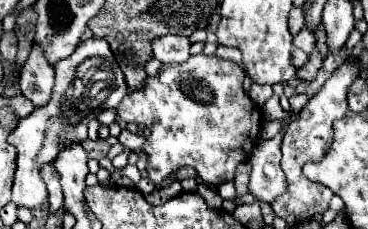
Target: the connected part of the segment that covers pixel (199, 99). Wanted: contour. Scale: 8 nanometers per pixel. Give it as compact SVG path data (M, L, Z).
M198 54L190 56L184 64L164 64L158 74L147 77L140 92L124 96L124 100L116 108L118 118L124 122L144 124L150 130L148 142L142 146L142 150L148 154L148 176L154 184L162 184L164 178L180 166L196 168L200 178L206 184L214 186L234 178L236 166L250 158L262 124L262 114L258 106L242 90L244 76L244 70L236 62L222 60L218 56Z

